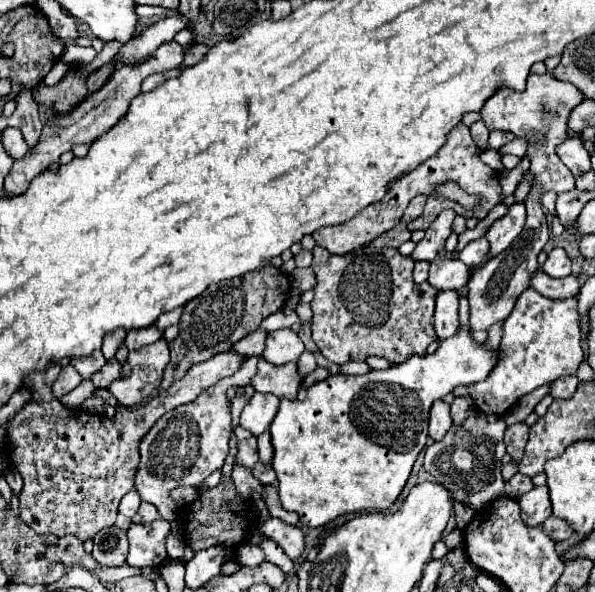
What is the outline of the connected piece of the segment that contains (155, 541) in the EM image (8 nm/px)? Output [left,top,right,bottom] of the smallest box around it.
[126,517,172,569]

